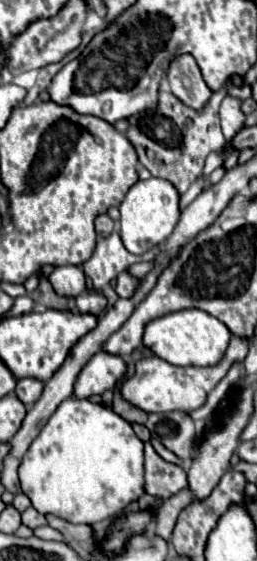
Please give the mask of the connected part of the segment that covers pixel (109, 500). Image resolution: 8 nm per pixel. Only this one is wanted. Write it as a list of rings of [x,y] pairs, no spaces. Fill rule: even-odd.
[[[69,397],[57,407],[31,443],[19,467],[19,479],[21,491],[39,513],[51,513],[69,523],[93,525],[121,513],[125,505],[143,495],[143,441],[135,435],[133,427],[109,407],[91,403],[89,399]]]

